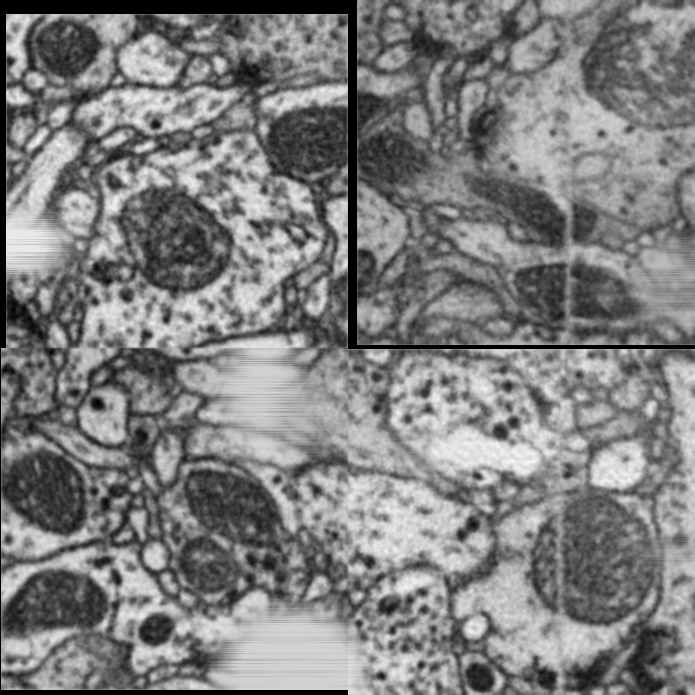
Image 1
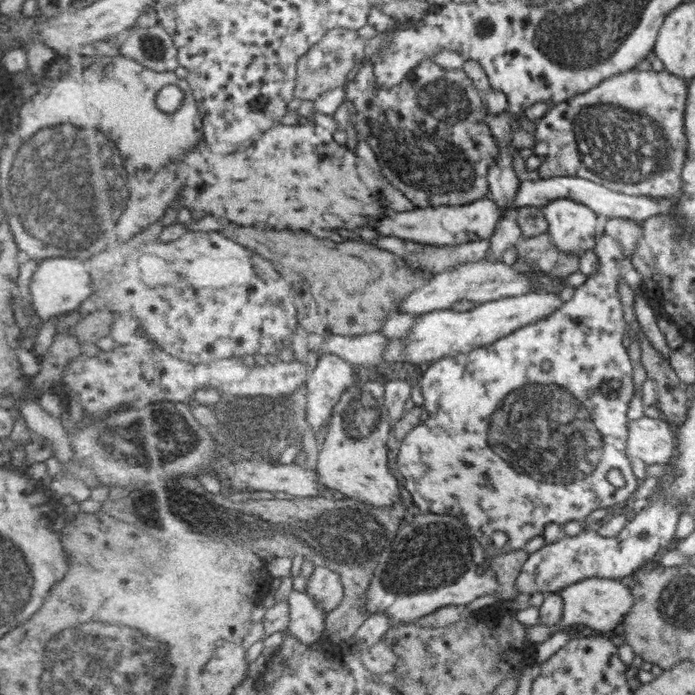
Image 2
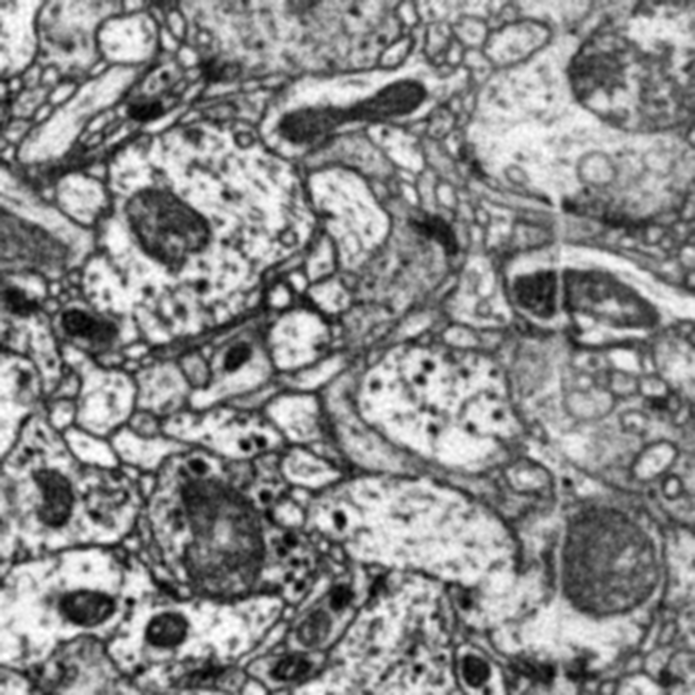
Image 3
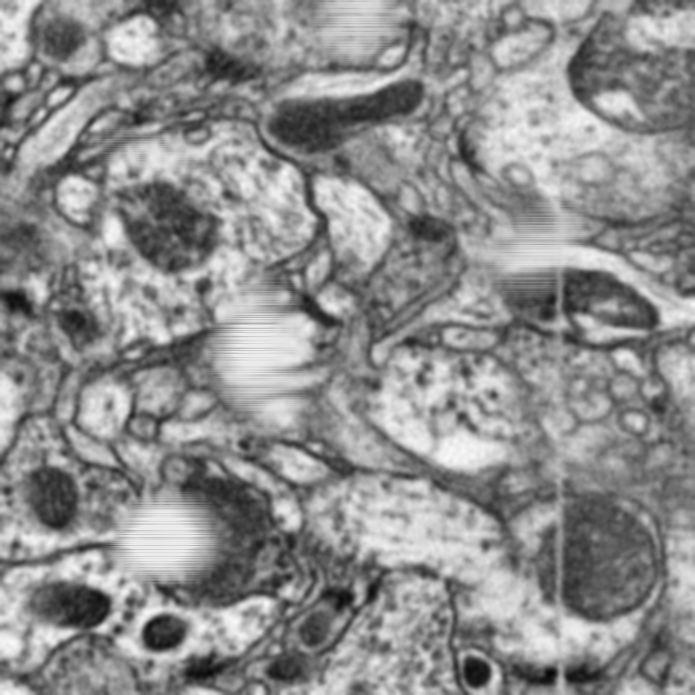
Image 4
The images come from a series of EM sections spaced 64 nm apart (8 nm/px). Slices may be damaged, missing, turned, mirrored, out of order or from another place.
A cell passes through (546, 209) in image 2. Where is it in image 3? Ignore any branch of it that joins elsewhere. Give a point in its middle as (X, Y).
(106, 397)

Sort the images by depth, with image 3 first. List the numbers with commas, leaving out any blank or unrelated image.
3, 4, 1, 2

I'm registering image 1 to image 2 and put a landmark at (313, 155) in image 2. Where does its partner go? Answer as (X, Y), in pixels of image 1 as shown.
(345, 538)

